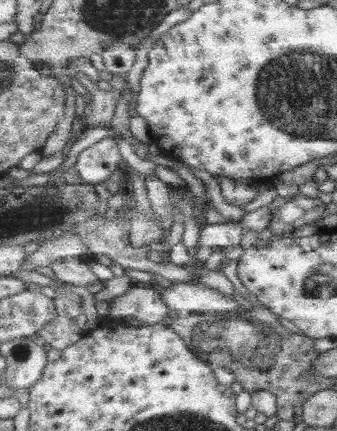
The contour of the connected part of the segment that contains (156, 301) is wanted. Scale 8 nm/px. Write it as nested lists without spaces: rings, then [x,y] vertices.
[[[133,283],[123,295],[110,300],[109,307],[109,317],[136,317],[142,324],[148,325],[162,323],[171,310],[164,301],[160,288],[136,283]]]

